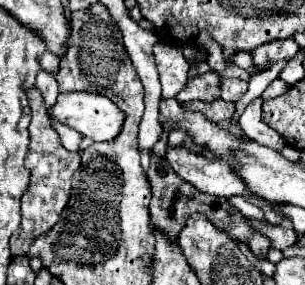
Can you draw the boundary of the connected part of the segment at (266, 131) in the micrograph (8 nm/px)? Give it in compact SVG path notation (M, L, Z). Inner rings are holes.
M254 98L248 104L244 114L240 116L240 126L248 138L252 138L254 142L262 142L262 146L282 150L286 144L278 132L274 132L268 124L262 122L262 98Z

